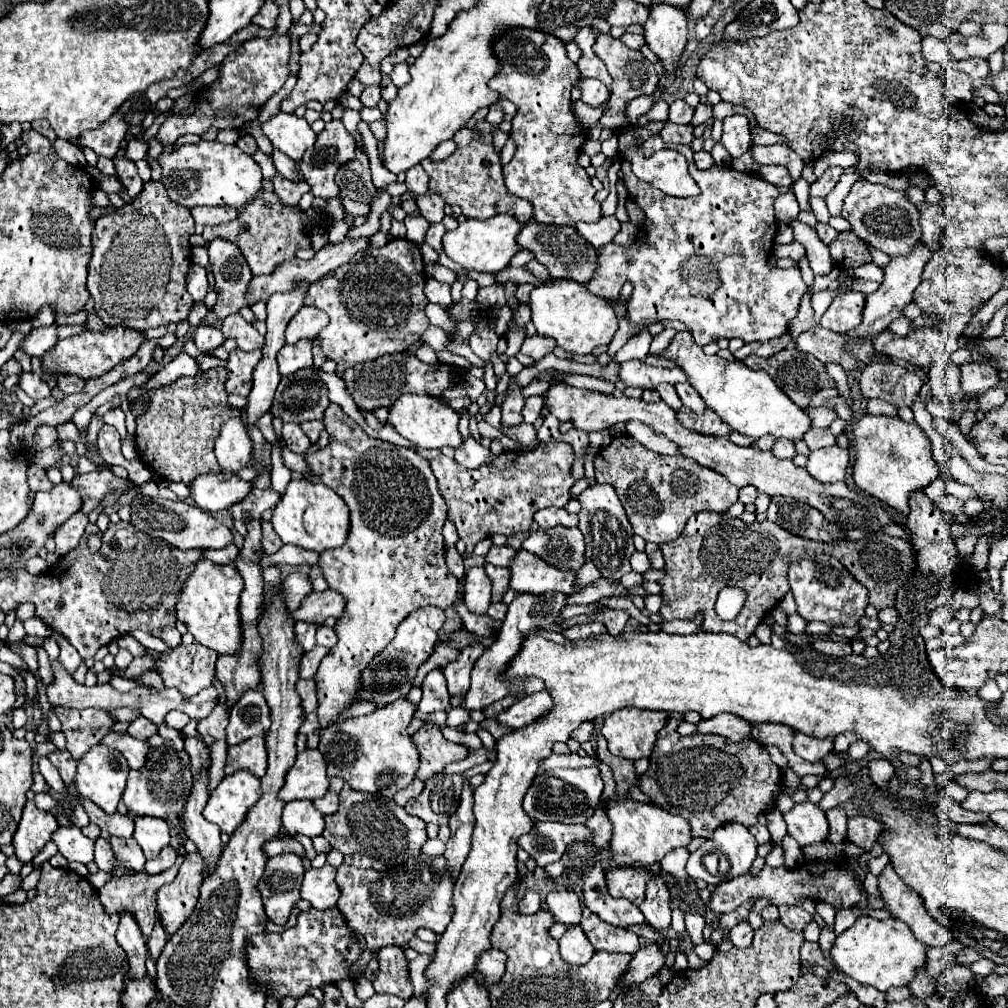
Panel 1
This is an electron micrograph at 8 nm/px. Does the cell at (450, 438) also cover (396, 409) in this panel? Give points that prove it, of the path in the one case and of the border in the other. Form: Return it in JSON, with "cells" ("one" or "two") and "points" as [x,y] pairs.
{"cells":"one","points":[[438,441]]}

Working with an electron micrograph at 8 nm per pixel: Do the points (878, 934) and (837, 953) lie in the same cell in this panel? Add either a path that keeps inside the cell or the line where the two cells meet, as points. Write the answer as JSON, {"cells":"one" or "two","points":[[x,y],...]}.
{"cells":"one","points":[[844,954]]}

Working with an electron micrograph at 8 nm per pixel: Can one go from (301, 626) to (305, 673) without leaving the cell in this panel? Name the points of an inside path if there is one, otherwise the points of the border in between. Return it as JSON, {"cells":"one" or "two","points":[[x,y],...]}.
{"cells":"two","points":[[303,652],[311,651],[316,645]]}

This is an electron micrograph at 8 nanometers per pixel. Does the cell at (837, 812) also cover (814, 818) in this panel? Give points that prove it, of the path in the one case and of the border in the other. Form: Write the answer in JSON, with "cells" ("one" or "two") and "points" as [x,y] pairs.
{"cells":"two","points":[[826,812],[826,817],[829,823],[828,840]]}

